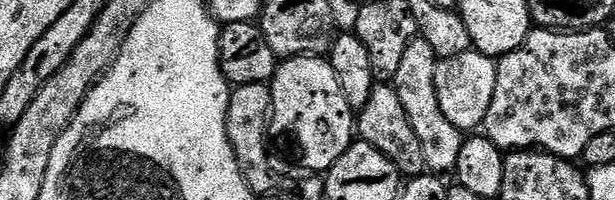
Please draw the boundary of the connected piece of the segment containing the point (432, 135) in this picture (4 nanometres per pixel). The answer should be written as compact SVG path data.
M416 37L408 41L403 48L403 55L397 64L397 72L393 85L401 100L401 108L405 108L405 116L421 144L423 165L432 175L443 176L454 171L457 156L461 156L461 148L465 141L464 131L458 130L439 108L435 96L435 54L427 47L425 40Z

